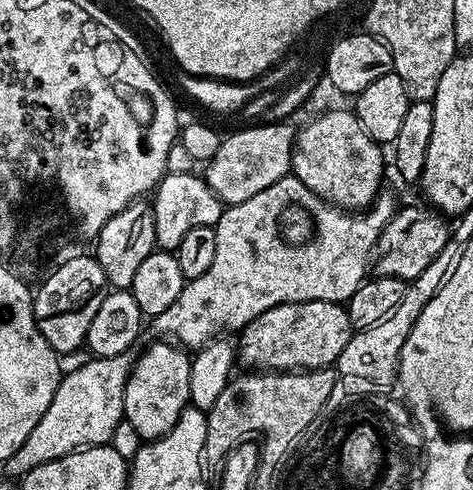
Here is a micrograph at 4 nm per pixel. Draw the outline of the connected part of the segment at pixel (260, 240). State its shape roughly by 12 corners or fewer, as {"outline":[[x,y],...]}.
{"outline":[[286,176],[225,206],[156,315],[182,347],[279,304],[348,303],[398,209]]}

